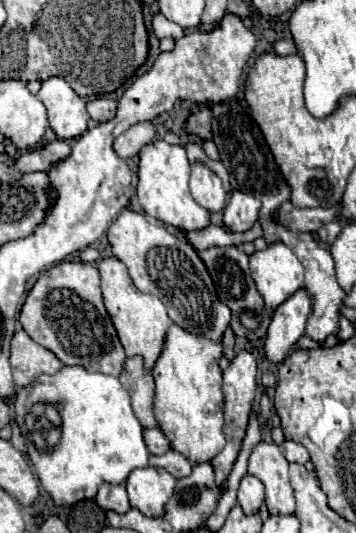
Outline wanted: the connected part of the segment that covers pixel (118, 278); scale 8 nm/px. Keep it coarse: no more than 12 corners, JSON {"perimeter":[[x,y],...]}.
{"perimeter":[[101,258],[103,302],[127,356],[151,370],[171,326],[125,264]]}

